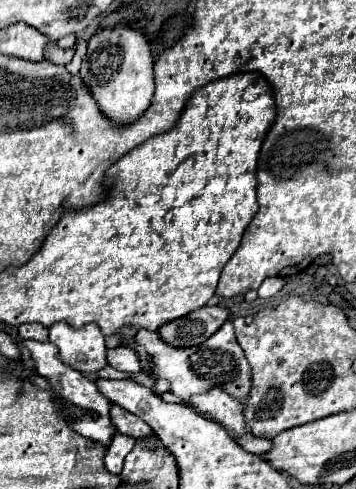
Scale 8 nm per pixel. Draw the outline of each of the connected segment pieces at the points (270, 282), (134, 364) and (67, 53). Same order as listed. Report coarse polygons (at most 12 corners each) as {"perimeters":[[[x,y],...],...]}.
{"perimeters":[[[268,277],[258,287],[258,297],[272,297],[282,289],[280,277]],[[124,345],[106,349],[108,365],[118,371],[138,373],[140,359]],[[48,43],[48,61],[66,65],[74,57],[74,49],[60,49]]]}

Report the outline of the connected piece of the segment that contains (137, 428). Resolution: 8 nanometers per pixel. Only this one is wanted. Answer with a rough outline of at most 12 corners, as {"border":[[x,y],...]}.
{"border":[[112,403],[110,417],[120,433],[136,439],[152,431],[144,421]]}

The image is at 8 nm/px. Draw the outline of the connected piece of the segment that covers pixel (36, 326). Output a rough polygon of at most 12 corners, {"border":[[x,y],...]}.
{"border":[[40,323],[18,327],[20,339],[48,341],[48,329]]}

